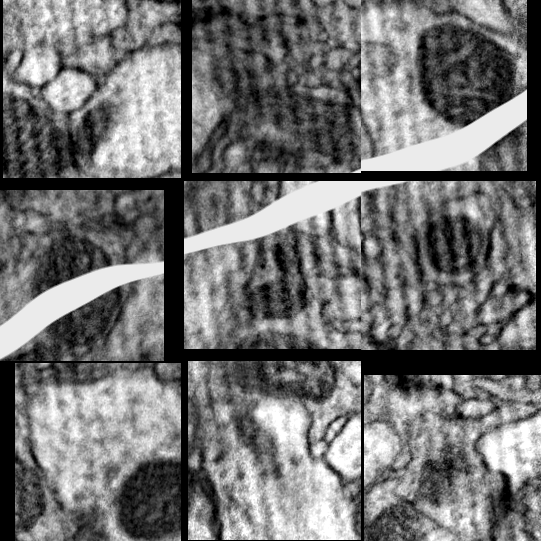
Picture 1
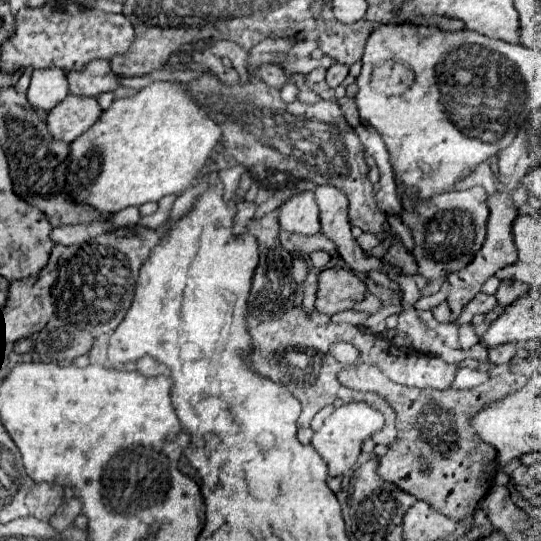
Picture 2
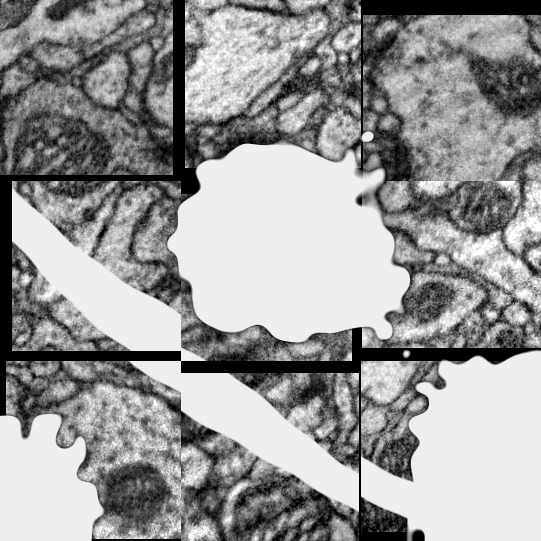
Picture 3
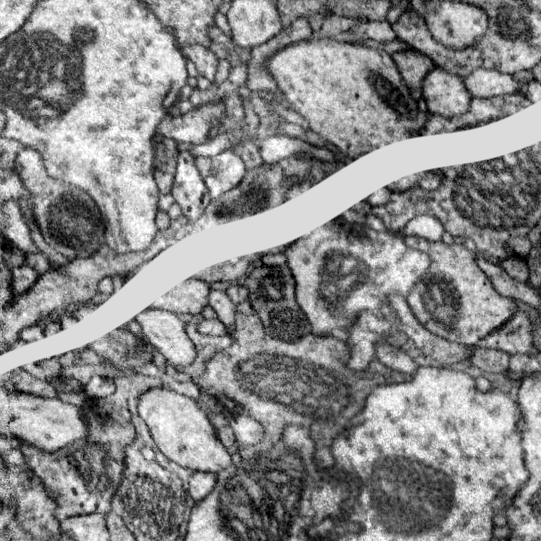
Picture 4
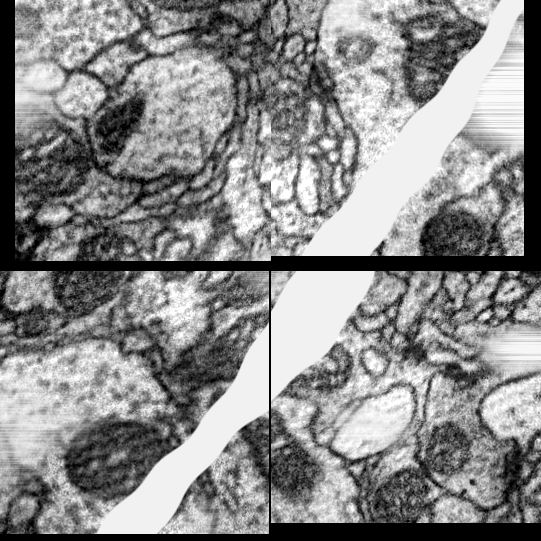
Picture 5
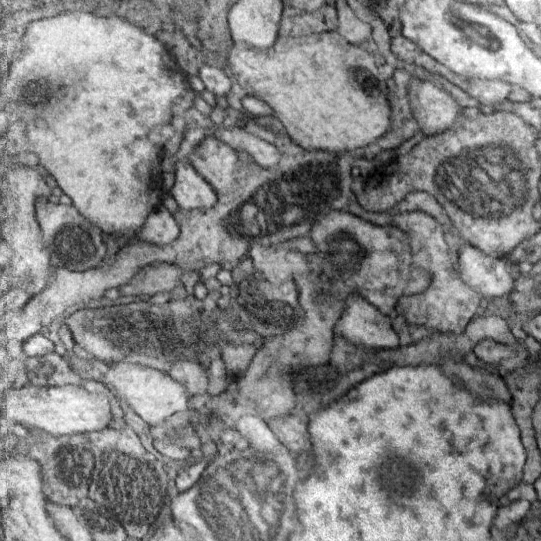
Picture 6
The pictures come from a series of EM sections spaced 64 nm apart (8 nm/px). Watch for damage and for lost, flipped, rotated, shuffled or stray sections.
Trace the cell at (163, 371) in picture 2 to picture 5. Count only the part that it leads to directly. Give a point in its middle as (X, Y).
(138, 342)

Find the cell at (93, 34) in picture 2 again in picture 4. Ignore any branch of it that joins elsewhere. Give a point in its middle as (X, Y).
(517, 38)

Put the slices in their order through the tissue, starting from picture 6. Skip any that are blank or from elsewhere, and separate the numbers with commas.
6, 3, 4, 5, 1, 2

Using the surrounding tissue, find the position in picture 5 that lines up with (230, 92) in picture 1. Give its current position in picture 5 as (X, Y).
(231, 99)

